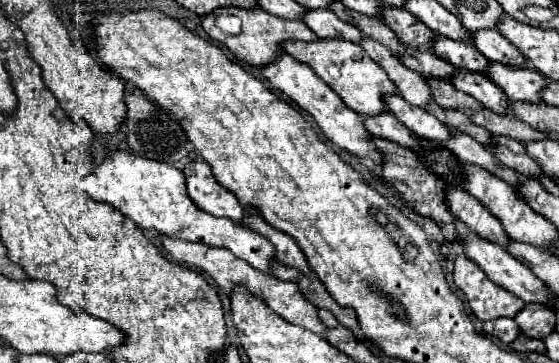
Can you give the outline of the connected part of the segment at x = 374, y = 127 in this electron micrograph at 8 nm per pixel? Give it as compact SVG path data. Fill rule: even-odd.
M383 112L377 116L365 116L363 124L365 124L367 132L377 138L399 142L399 144L413 148L413 150L421 150L417 138L411 134L411 130L407 130L391 112Z

